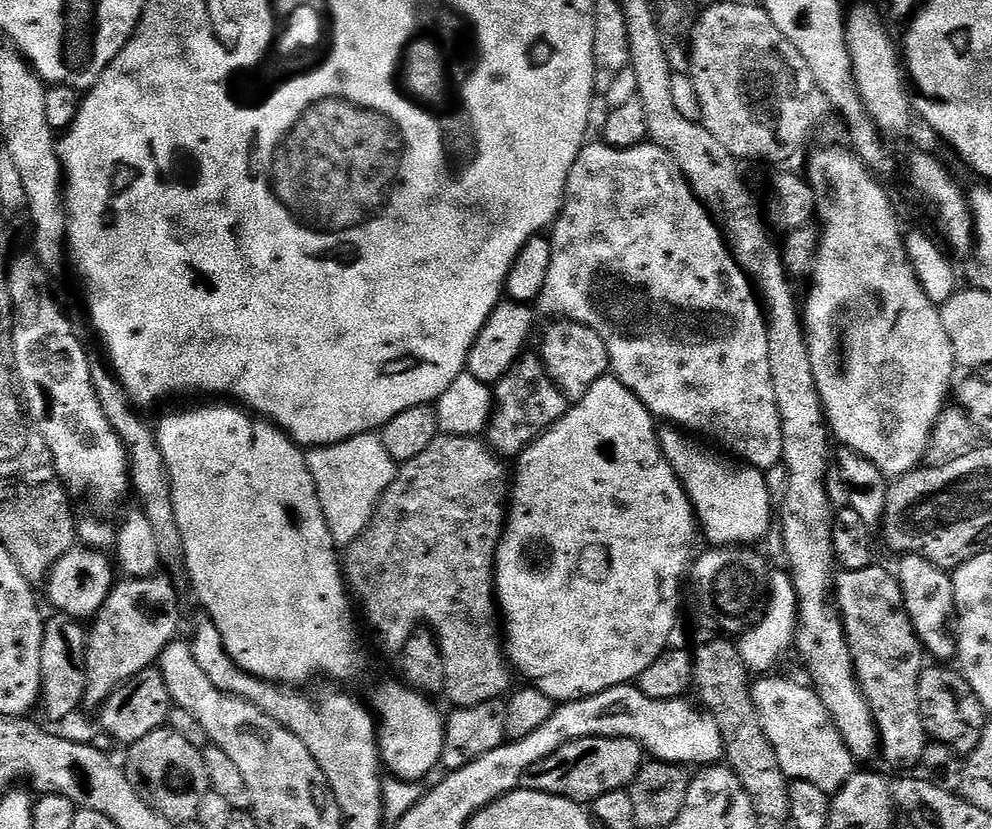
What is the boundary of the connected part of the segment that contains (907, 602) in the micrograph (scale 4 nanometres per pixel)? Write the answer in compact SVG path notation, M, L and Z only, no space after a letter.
M904 556L901 559L898 579L904 595L904 614L912 623L925 653L936 662L952 662L958 656L958 629L954 582L945 569L934 566L921 556Z

